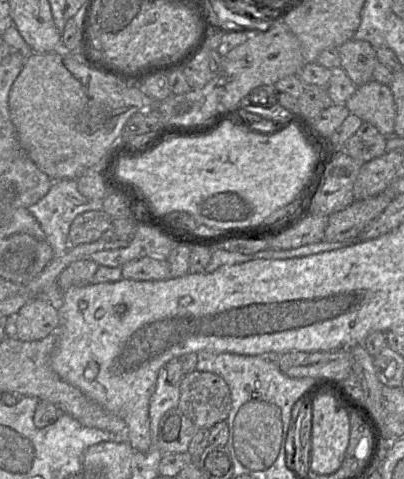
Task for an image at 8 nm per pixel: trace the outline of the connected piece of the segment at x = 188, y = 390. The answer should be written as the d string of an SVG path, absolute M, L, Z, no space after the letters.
M195 370L184 374L179 391L177 407L197 428L210 429L226 421L231 410L231 392L221 376Z

